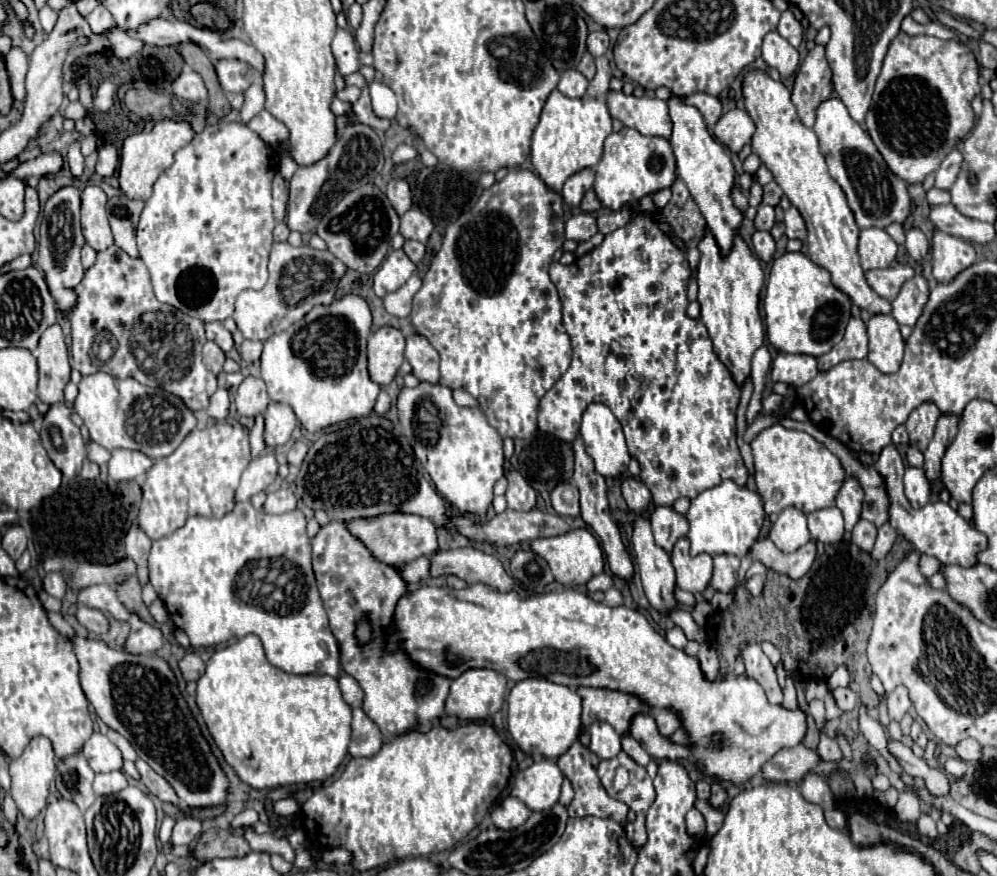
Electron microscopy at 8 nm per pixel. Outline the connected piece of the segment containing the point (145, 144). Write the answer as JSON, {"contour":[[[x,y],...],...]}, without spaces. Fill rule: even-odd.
{"contour":[[[175,119],[157,121],[149,133],[129,135],[123,141],[121,161],[119,161],[119,185],[121,185],[123,193],[129,199],[149,199],[151,187],[157,181],[157,177],[167,167],[171,167],[175,153],[181,147],[185,147],[187,143],[191,143],[193,137],[195,137],[195,131],[193,131],[191,123],[189,121],[175,121]]]}

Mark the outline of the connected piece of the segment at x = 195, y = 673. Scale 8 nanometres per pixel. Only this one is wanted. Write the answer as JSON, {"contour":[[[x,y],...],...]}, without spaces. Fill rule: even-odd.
{"contour":[[[187,651],[183,655],[183,659],[179,661],[179,669],[181,669],[181,675],[185,681],[197,681],[199,675],[203,675],[203,667],[205,667],[205,663],[193,651]]]}

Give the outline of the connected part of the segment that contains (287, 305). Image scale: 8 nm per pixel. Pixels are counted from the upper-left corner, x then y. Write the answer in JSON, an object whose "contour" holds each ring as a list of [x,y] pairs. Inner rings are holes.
{"contour":[[[287,241],[273,243],[269,257],[269,281],[259,291],[243,291],[237,297],[233,319],[245,339],[267,341],[271,335],[285,331],[299,321],[311,307],[331,303],[335,297],[337,281],[343,277],[345,267],[329,251],[315,251],[309,245],[293,247]]]}

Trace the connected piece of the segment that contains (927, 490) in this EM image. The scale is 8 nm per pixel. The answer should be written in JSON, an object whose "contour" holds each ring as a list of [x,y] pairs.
{"contour":[[[907,467],[905,469],[905,495],[913,507],[923,507],[931,499],[931,483],[921,467]]]}

